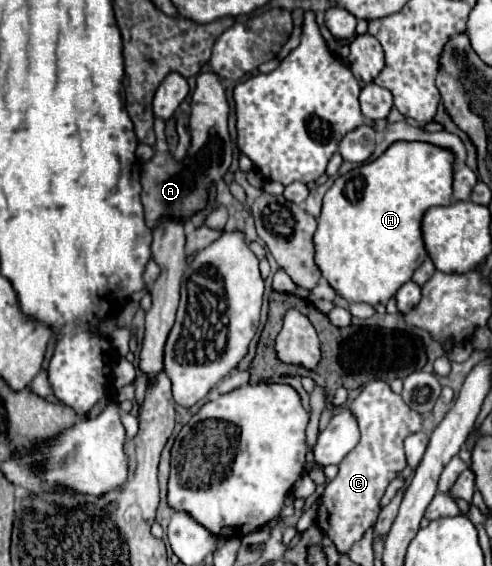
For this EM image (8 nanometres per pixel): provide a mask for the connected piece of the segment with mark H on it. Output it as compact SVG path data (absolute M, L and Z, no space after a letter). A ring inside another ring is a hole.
M394 143L376 161L340 175L324 195L318 229L314 233L314 261L330 287L348 303L386 305L410 281L414 269L428 257L420 235L420 221L428 207L448 205L452 197L452 153L430 143Z

